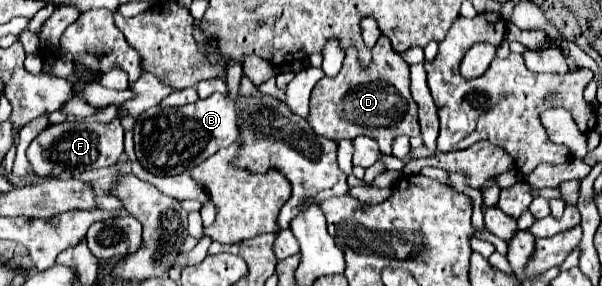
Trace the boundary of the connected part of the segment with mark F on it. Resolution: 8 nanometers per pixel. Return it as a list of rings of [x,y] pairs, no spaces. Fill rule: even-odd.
[[[114,118],[108,124],[100,122],[62,122],[48,126],[40,136],[36,136],[28,150],[28,162],[36,176],[40,178],[70,178],[78,172],[96,170],[104,166],[112,166],[118,162],[124,152],[124,132],[120,126],[120,118]]]

